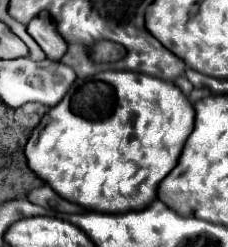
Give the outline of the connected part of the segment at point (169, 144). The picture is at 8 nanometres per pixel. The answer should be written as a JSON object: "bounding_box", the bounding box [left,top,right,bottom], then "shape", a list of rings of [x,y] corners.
{"bounding_box":[25,71,195,213],"shape":[[[101,71],[89,79],[77,79],[73,83],[73,87],[67,91],[67,95],[63,97],[63,101],[55,107],[51,107],[51,111],[47,113],[47,123],[43,127],[37,127],[27,145],[25,145],[25,157],[27,157],[27,163],[31,167],[31,171],[43,179],[51,189],[55,189],[55,193],[59,193],[59,197],[71,201],[71,203],[77,203],[85,209],[91,209],[91,211],[99,211],[99,213],[125,213],[125,211],[131,211],[131,209],[145,209],[157,195],[157,187],[159,183],[169,175],[169,171],[177,165],[179,161],[179,155],[181,155],[181,149],[187,141],[187,137],[191,135],[193,131],[193,117],[195,117],[195,109],[193,105],[189,103],[189,99],[181,93],[179,87],[175,87],[173,83],[167,83],[167,81],[161,81],[157,77],[151,77],[151,75],[145,75],[145,73],[133,73],[133,71]]]}

